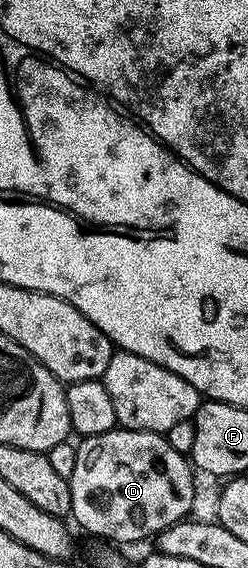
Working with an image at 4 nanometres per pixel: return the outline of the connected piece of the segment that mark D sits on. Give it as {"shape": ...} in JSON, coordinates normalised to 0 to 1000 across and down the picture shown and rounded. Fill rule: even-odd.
{"shape":[[[472,752],[440,762],[335,771],[306,783],[298,836],[274,856],[290,873],[286,915],[306,915],[355,938],[423,945],[423,954],[581,952],[702,921],[746,915],[790,882],[790,847],[774,842],[778,820],[746,799],[685,787],[673,768],[552,755]]]}

